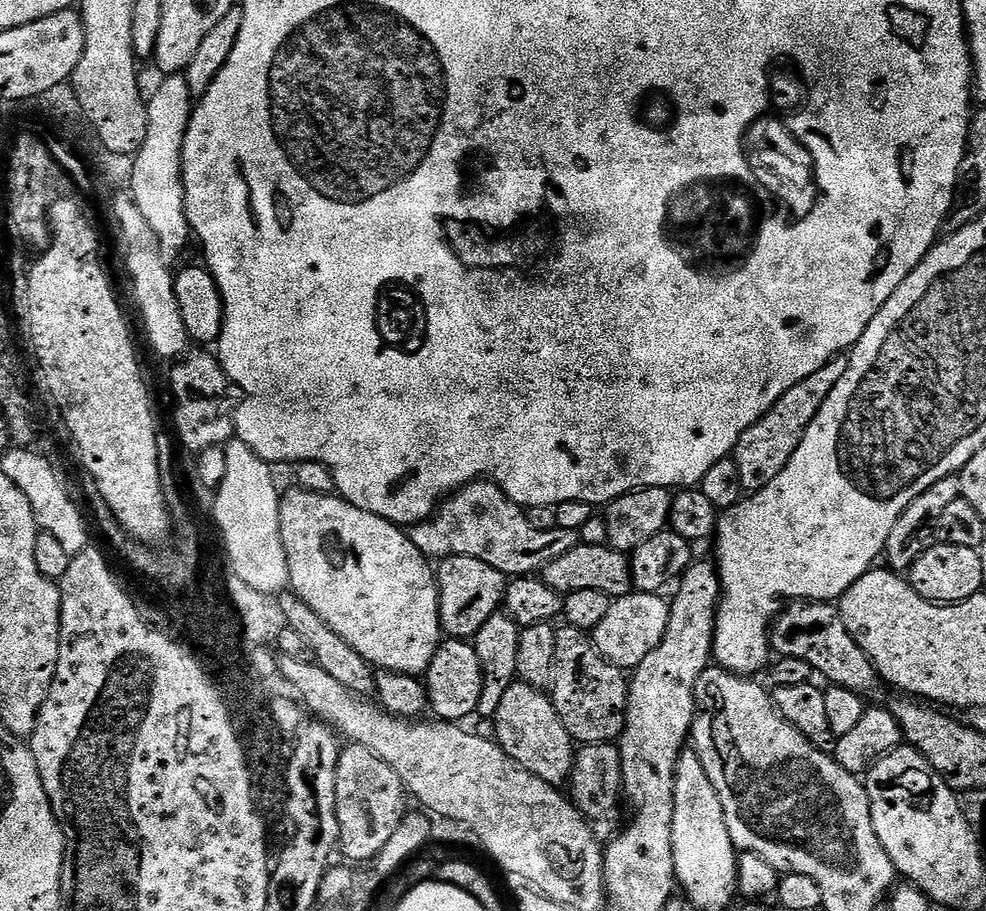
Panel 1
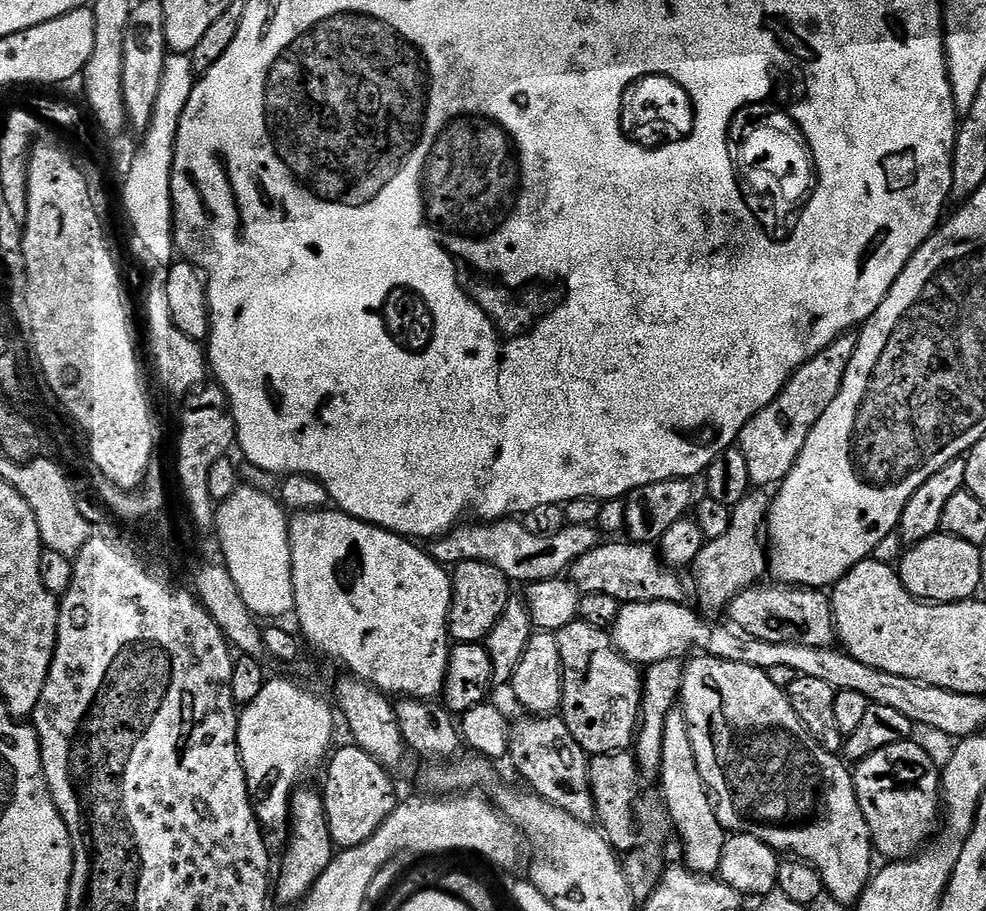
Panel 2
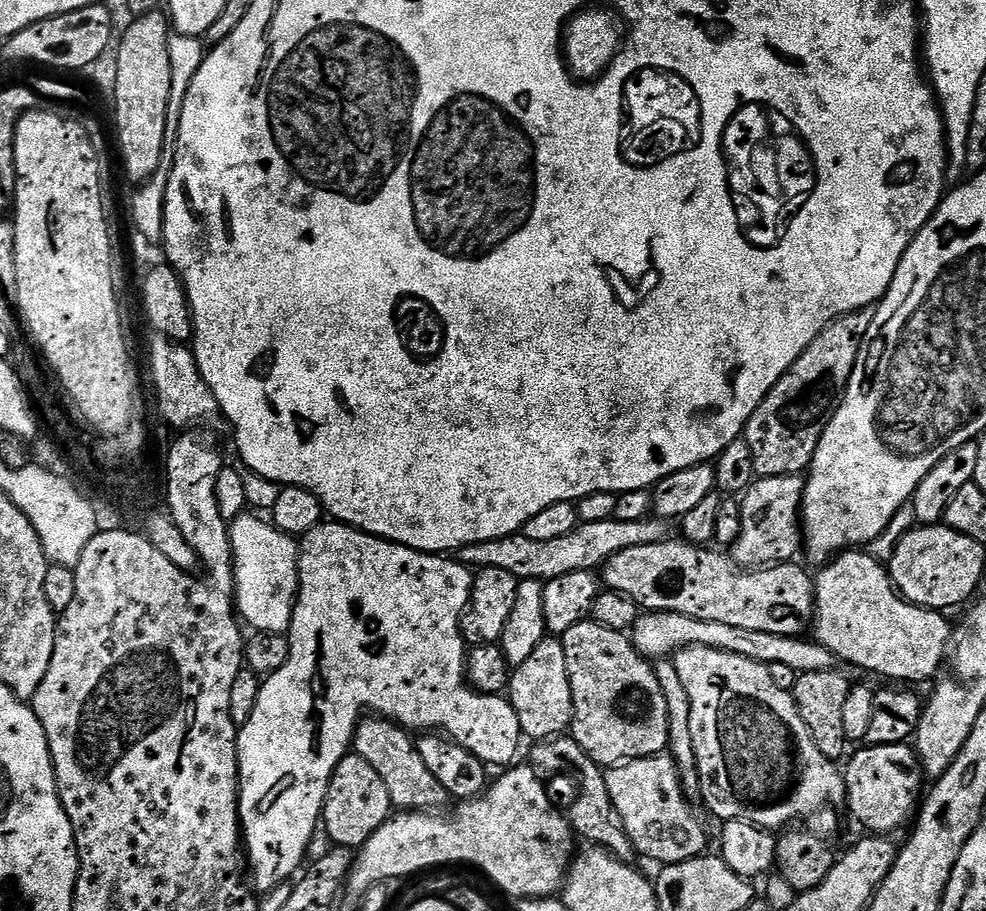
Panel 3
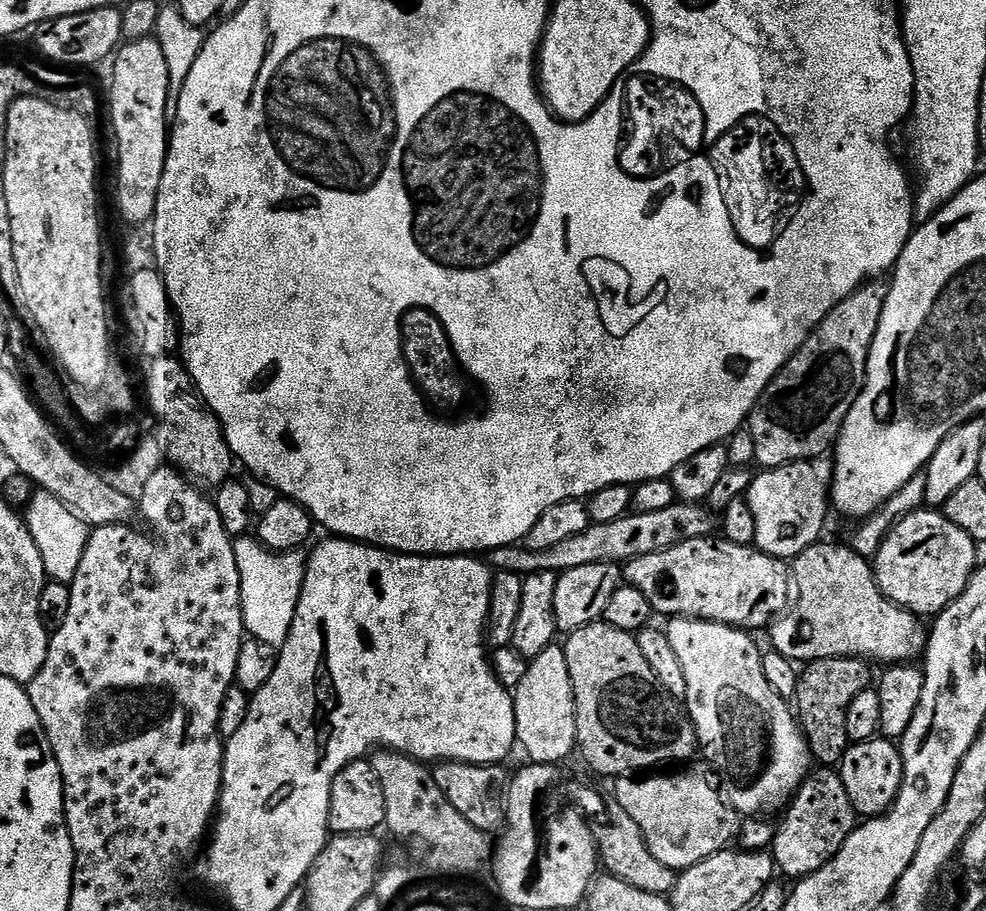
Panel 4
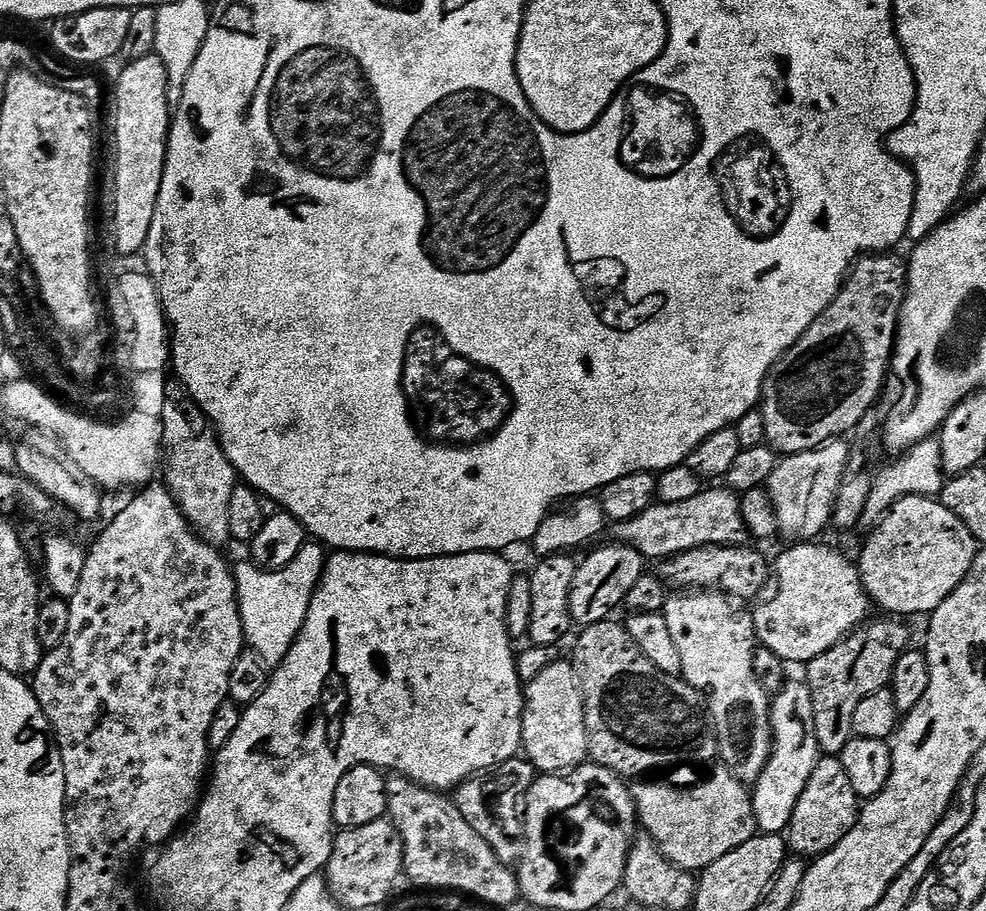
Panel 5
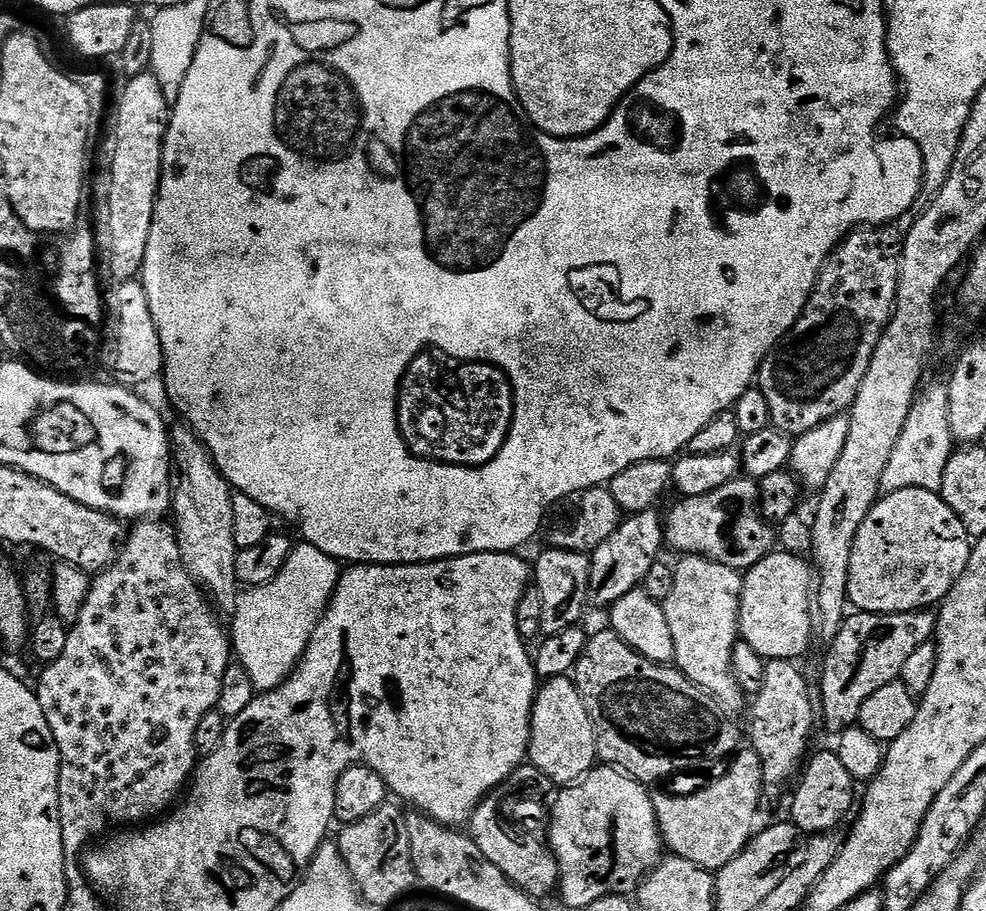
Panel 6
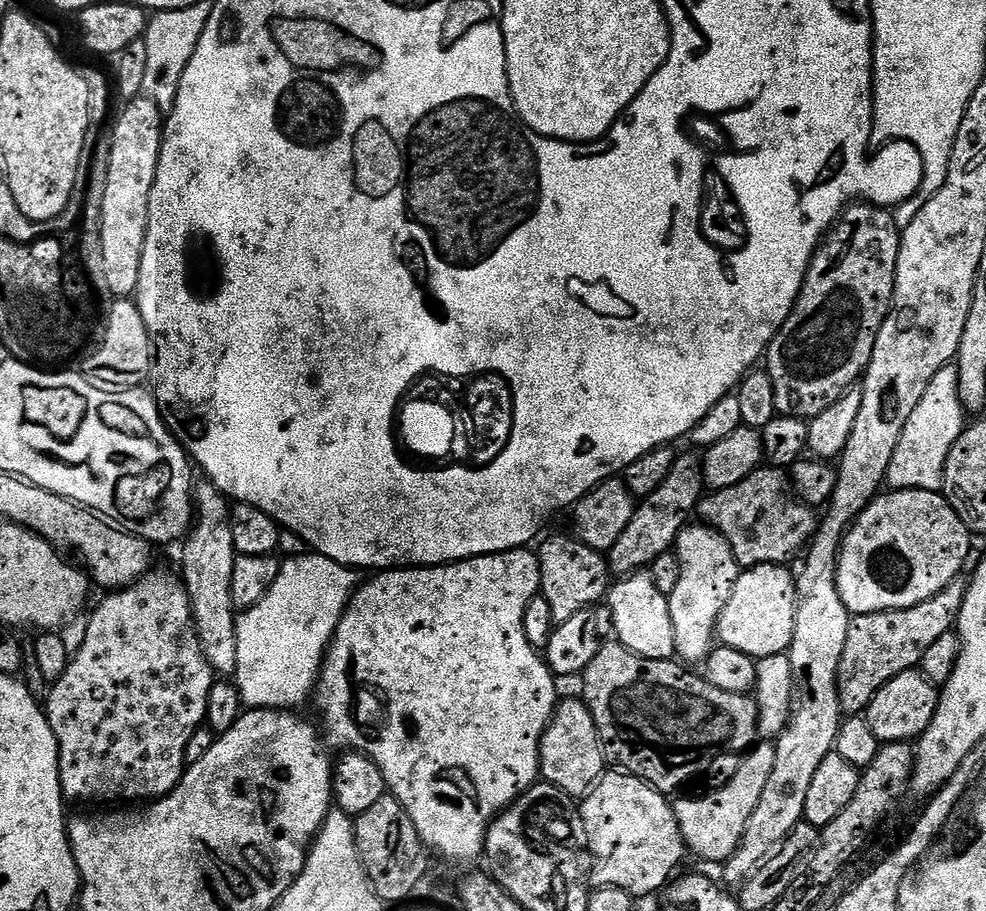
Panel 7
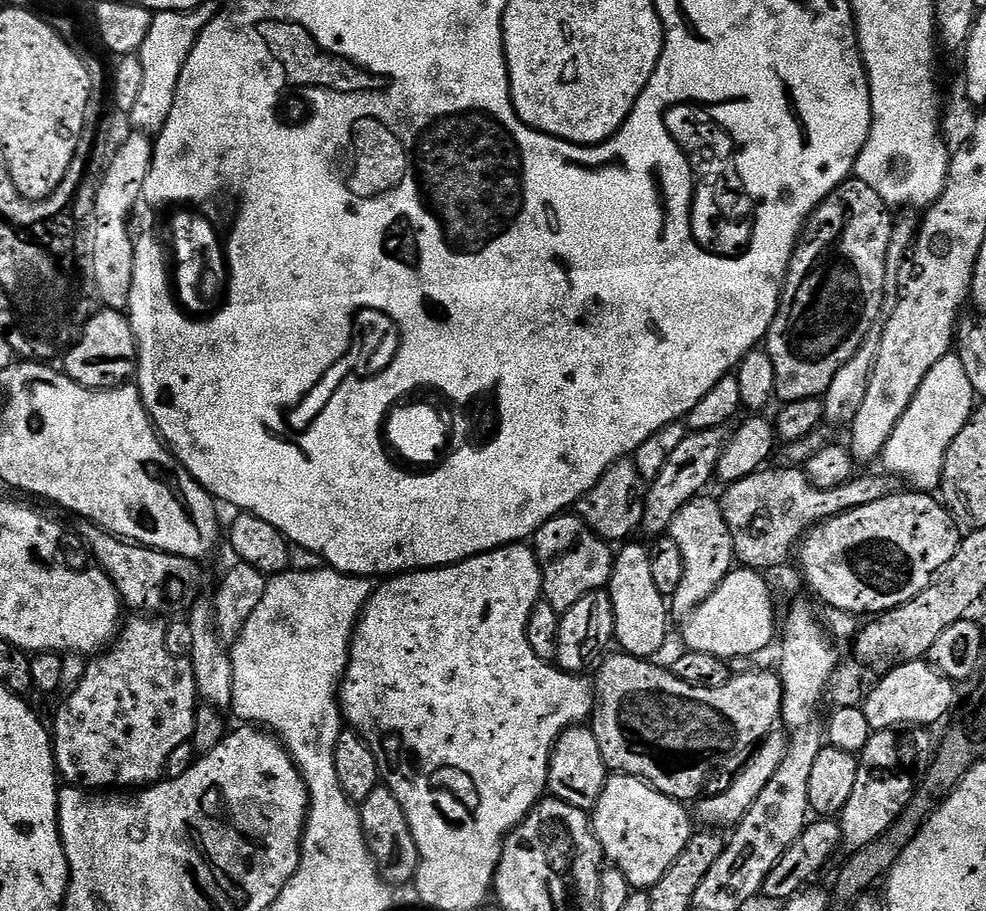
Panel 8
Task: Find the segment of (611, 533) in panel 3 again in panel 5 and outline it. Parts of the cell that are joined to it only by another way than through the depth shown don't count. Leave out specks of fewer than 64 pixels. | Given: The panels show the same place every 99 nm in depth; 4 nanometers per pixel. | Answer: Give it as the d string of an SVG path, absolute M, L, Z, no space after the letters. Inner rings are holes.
M727 486L705 487L698 494L694 494L694 498L689 498L686 502L670 502L669 504L657 502L646 510L642 510L642 514L626 522L612 524L610 532L616 535L613 537L619 543L641 552L645 561L648 562L652 560L663 562L669 556L689 552L698 546L710 546L711 544L744 546L750 540L746 522L742 522L740 496Z

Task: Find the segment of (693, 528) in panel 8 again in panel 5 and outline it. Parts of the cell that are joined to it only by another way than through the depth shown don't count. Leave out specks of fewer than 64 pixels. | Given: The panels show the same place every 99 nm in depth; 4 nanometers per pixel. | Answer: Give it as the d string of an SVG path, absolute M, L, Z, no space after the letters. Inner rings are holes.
M700 590L695 594L669 595L662 614L666 618L666 626L670 629L670 634L674 637L674 642L680 653L680 657L682 657L682 670L680 671L680 676L689 684L689 686L691 686L691 688L695 688L696 691L701 694L706 694L706 712L710 717L711 727L712 724L716 727L716 729L714 729L714 735L716 738L719 759L721 761L724 759L723 767L727 769L727 771L733 772L743 784L752 786L762 774L763 768L766 766L767 760L770 758L772 752L771 703L767 690L758 682L758 678L754 674L754 658L752 657L752 653L756 651L758 644L754 639L752 612L743 607L747 608L743 603L737 602L733 597L725 594L723 591Z

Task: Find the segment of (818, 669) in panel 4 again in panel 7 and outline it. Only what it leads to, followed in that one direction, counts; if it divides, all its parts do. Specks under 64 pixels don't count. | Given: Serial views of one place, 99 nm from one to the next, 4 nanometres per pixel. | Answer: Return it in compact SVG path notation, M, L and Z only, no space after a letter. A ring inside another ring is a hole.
M957 578L951 580L942 591L938 594L934 594L934 598L930 598L926 602L922 602L918 606L910 606L909 608L903 608L897 612L875 612L874 614L866 614L865 616L852 616L848 621L848 633L846 634L846 648L842 650L842 662L838 666L838 678L836 679L836 685L838 686L838 698L840 699L840 710L844 714L860 714L868 707L868 703L874 698L874 694L878 690L882 690L882 686L886 686L886 682L890 682L890 678L894 678L898 674L903 672L911 672L919 665L922 654L926 654L926 650L930 645L935 642L937 638L942 638L942 634L953 631L956 623L956 616L962 610L962 602L964 601L964 595L968 589L968 580L964 578Z

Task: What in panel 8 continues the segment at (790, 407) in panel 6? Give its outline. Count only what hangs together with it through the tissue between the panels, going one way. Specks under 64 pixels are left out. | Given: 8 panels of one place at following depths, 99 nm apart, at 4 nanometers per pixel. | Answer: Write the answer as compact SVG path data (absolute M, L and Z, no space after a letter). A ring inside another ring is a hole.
M849 178L839 184L808 218L788 267L780 309L766 337L766 351L774 362L776 400L789 404L804 398L823 397L834 374L854 358L862 342L881 319L884 291L888 288L888 251L894 223L893 209L866 182Z

